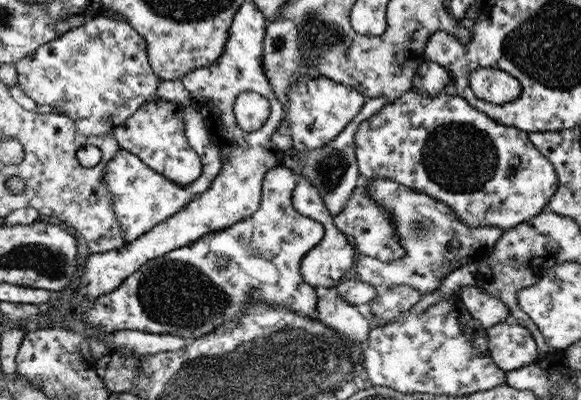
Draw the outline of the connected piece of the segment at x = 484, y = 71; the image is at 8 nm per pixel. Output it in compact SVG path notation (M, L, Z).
M482 68L472 72L469 86L480 100L490 104L506 104L522 94L519 81L499 68Z

